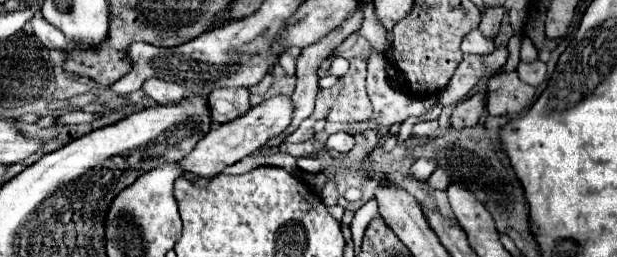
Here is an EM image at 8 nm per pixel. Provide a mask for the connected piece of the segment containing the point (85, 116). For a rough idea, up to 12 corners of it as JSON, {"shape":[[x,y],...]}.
{"shape":[[69,111],[55,119],[55,125],[93,121],[93,113]]}

